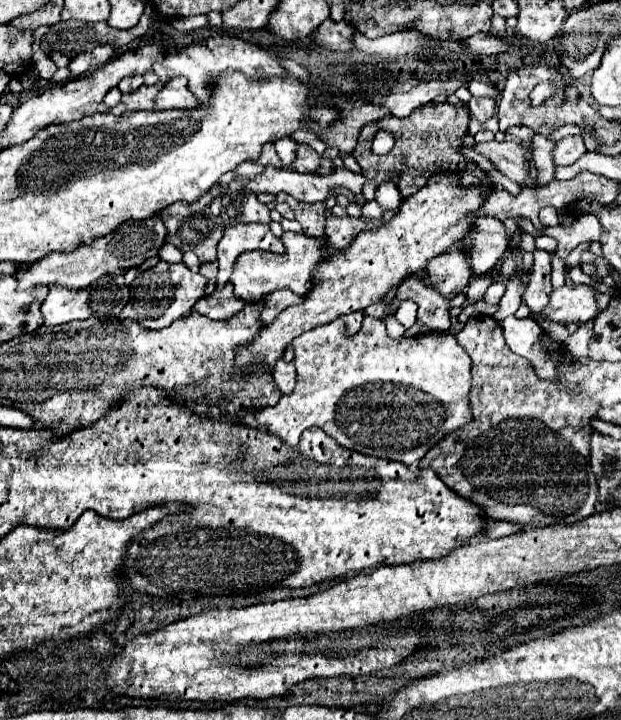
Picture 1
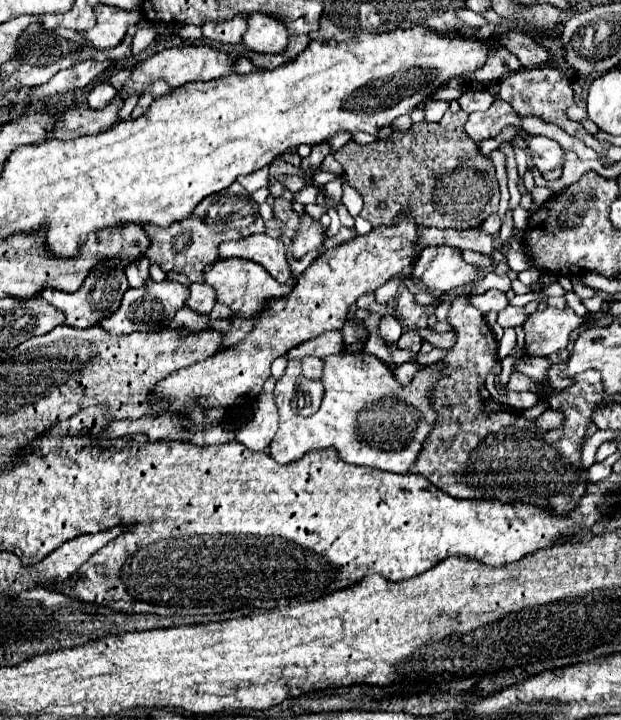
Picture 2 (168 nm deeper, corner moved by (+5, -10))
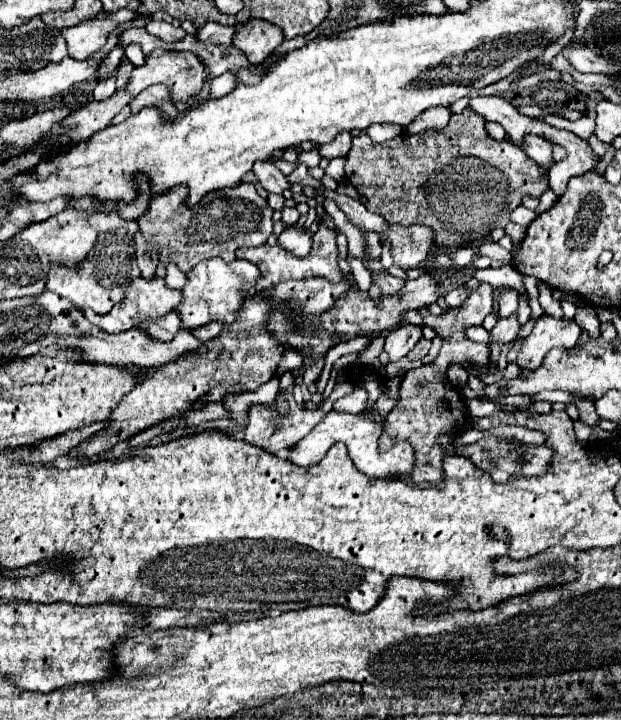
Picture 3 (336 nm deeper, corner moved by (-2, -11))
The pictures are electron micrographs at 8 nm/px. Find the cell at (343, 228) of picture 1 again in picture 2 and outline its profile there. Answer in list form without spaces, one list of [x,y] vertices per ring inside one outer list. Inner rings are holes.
[[[303,214],[301,224],[291,240],[291,252],[295,258],[303,258],[313,248],[323,246],[323,240],[325,240],[325,228],[321,228],[319,220]]]

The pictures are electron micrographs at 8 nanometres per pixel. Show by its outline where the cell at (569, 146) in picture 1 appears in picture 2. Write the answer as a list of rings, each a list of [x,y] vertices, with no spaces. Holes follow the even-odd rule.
[[[527,136],[527,148],[533,156],[533,164],[539,172],[549,172],[559,168],[559,162],[563,160],[565,150],[545,136]]]

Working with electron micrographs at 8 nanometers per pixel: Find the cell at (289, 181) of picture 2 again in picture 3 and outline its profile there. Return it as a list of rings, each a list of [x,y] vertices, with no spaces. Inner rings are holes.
[[[272,161],[254,163],[254,173],[258,175],[258,181],[268,193],[282,193],[284,189],[290,189],[288,179],[274,167]]]

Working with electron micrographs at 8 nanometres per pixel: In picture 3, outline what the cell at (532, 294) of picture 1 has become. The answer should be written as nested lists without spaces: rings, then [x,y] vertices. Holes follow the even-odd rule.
[[[512,313],[508,317],[500,317],[496,327],[490,331],[490,335],[492,335],[492,341],[510,343],[518,337],[520,329],[522,329],[522,323],[518,321],[518,313]]]

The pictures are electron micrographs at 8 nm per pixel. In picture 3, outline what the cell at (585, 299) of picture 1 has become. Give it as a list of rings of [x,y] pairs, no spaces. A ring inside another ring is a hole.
[[[542,315],[536,321],[534,331],[526,337],[516,363],[526,369],[536,369],[540,367],[548,351],[552,351],[554,347],[572,349],[576,347],[578,337],[580,337],[580,325],[574,319],[566,317],[556,319],[552,315]]]

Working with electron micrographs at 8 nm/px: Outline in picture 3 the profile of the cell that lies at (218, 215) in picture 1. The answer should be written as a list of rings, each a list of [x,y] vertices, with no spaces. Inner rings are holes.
[[[250,183],[208,193],[190,209],[182,205],[184,195],[186,189],[178,187],[152,197],[148,211],[138,219],[146,243],[158,253],[158,261],[164,267],[174,263],[182,273],[188,273],[190,267],[196,267],[196,263],[204,259],[222,257],[224,261],[234,261],[234,251],[238,247],[264,245],[272,233],[272,209]]]

